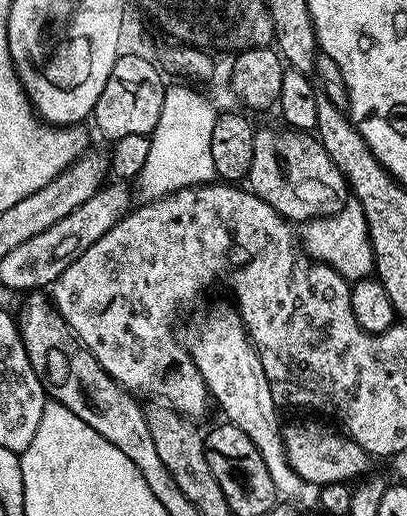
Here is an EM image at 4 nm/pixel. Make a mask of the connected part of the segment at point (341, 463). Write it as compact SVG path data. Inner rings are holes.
M293 423L284 428L285 456L306 484L349 483L368 476L371 457L354 439L321 423Z

